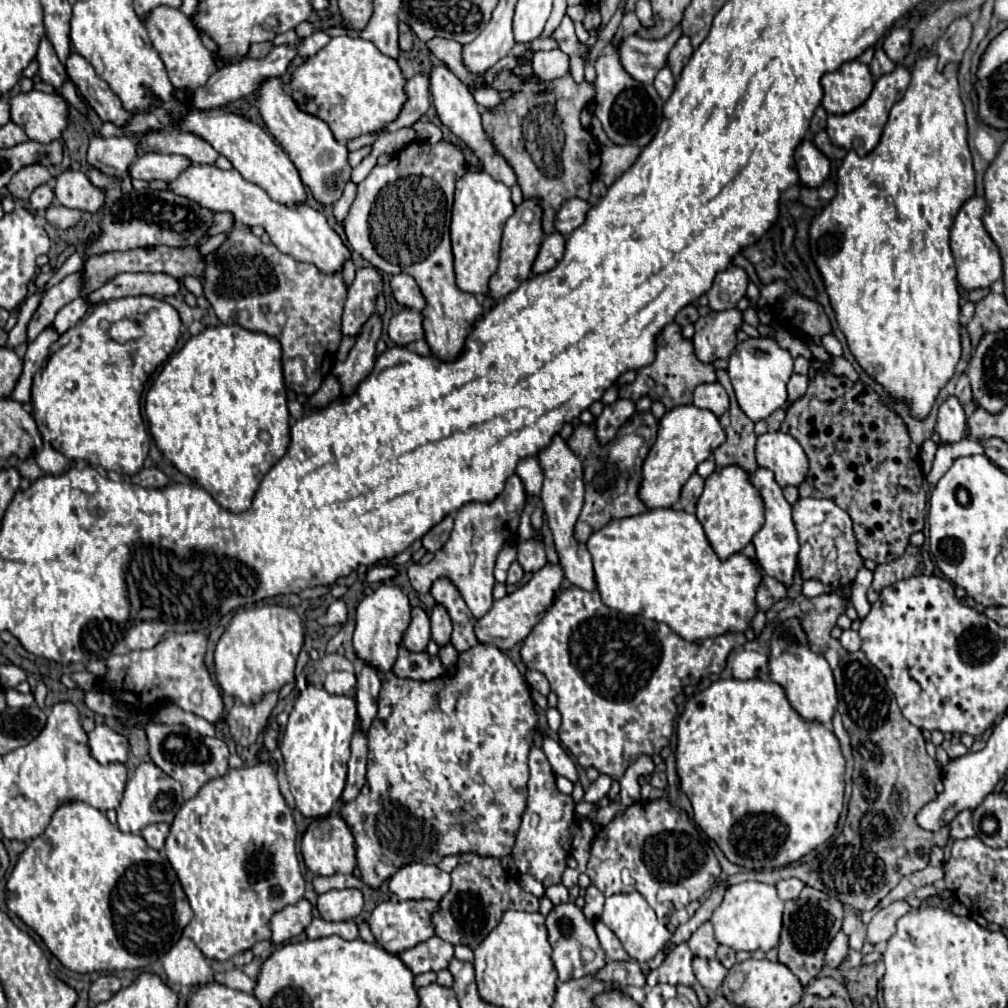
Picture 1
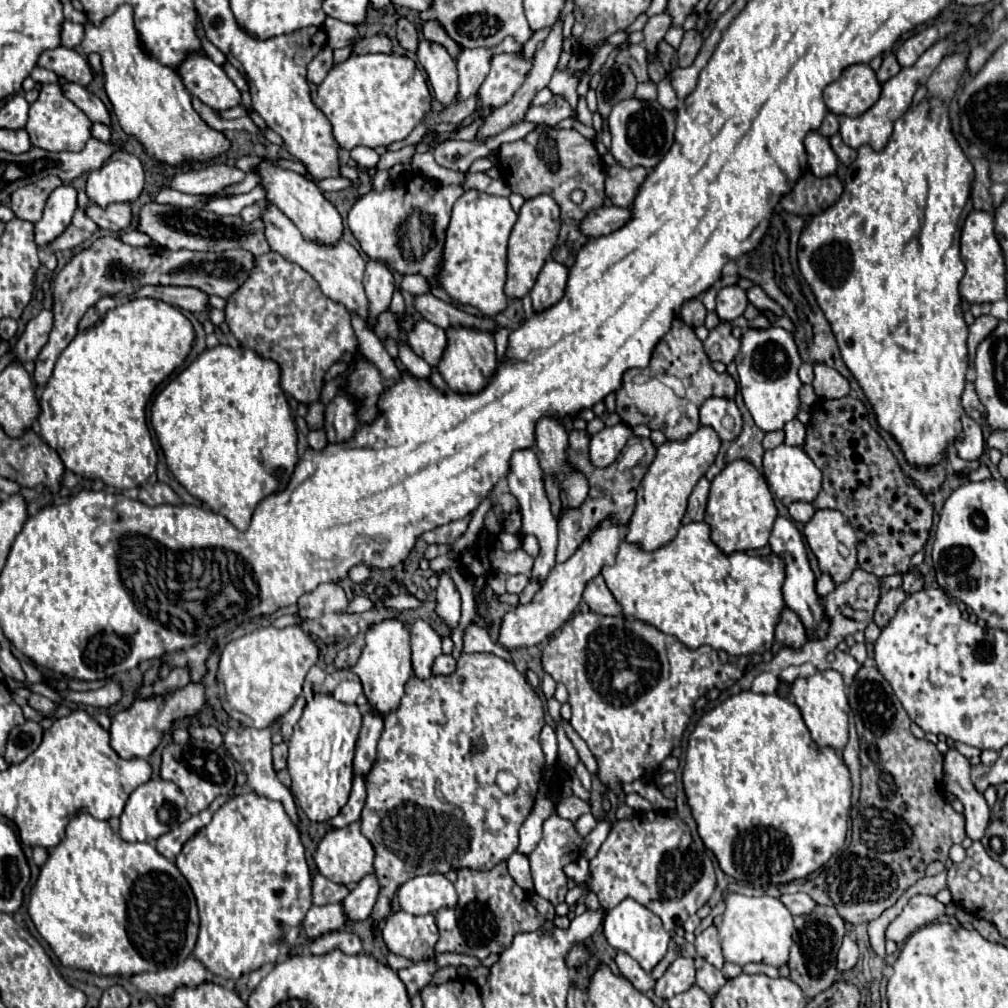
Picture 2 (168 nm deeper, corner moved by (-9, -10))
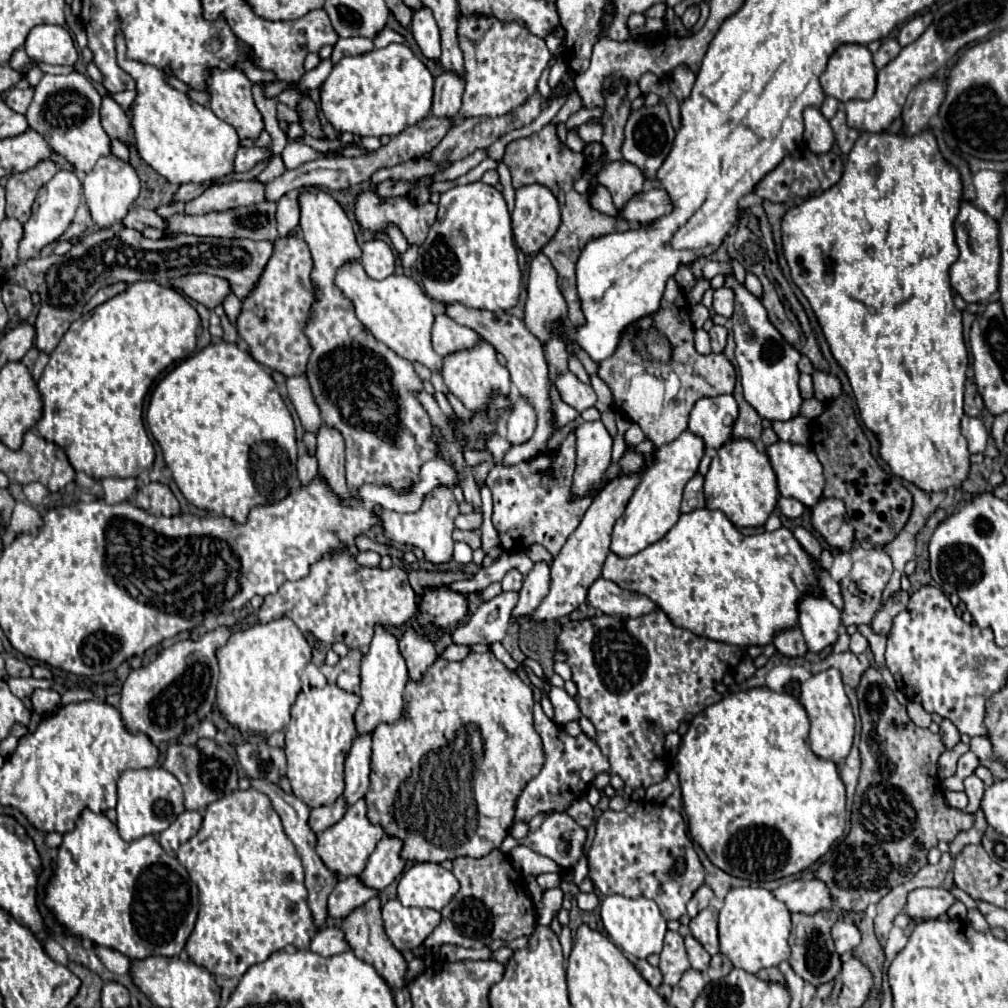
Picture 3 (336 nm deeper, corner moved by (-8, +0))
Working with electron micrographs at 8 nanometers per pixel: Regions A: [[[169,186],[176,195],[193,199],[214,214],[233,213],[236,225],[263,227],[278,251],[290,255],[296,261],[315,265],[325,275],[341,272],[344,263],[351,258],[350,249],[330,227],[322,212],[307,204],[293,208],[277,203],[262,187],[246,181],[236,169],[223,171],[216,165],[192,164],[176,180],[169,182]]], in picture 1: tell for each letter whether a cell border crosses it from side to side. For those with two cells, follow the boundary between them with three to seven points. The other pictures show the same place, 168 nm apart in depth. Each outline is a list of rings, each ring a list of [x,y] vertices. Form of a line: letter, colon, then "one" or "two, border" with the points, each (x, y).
A: one

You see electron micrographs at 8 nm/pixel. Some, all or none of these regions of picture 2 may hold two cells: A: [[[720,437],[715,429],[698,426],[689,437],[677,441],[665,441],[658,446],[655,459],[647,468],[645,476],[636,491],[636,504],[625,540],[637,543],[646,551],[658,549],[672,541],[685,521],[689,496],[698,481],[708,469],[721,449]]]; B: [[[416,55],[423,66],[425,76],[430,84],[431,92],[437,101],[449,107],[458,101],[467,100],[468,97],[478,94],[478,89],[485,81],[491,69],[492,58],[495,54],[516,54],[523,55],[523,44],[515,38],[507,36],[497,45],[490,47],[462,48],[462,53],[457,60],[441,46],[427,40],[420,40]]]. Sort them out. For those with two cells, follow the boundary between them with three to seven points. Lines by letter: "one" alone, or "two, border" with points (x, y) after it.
A: one
B: two, border (456, 60), (455, 68), (458, 77), (458, 93), (456, 98), (458, 100)

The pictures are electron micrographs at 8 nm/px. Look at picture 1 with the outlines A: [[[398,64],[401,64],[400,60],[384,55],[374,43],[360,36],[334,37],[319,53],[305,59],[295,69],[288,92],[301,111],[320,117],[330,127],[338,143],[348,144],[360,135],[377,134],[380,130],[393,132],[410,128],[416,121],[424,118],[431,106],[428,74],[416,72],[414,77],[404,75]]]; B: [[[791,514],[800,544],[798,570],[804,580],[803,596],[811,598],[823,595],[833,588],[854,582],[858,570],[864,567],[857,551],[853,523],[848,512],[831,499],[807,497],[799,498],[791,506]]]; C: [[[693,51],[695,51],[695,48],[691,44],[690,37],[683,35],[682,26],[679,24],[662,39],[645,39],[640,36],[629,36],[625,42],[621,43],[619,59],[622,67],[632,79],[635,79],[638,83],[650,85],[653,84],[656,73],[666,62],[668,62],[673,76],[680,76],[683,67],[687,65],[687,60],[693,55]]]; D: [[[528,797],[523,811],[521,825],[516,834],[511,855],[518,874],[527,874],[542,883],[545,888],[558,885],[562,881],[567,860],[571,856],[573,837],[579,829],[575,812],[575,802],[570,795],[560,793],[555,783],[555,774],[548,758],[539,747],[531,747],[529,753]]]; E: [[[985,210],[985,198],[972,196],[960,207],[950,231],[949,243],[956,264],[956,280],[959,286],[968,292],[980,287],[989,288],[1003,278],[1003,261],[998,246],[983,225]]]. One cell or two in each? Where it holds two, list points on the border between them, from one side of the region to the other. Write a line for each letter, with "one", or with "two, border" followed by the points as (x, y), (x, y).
A: two, border (408, 76), (404, 88), (406, 93), (405, 102), (397, 117), (385, 129)
B: two, border (804, 580), (807, 578), (819, 579), (832, 588)
C: two, border (682, 33), (667, 53), (667, 61)
D: one
E: one

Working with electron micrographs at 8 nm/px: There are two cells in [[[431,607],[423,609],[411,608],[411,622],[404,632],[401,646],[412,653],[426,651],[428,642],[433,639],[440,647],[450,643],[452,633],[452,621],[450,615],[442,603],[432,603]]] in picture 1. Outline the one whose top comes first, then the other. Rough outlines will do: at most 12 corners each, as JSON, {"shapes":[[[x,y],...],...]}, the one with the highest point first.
{"shapes":[[[434,602],[428,611],[431,639],[450,643],[453,628],[446,607]],[[411,608],[401,646],[426,651],[431,640],[428,609]]]}

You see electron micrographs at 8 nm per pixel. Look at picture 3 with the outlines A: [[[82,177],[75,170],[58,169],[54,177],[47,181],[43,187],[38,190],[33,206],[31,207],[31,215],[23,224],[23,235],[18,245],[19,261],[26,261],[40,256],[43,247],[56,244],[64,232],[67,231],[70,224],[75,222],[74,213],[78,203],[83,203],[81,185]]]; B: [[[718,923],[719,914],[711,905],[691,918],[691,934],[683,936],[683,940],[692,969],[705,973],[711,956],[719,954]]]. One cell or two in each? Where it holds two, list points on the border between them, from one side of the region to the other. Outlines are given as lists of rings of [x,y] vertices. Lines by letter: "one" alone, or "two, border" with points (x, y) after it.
A: one
B: two, border (690, 934), (700, 944), (711, 955)

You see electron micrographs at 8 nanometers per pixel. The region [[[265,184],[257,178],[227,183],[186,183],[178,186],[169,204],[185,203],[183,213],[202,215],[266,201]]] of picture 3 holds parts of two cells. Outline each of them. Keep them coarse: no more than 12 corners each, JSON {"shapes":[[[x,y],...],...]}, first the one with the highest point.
{"shapes":[[[257,178],[217,184],[184,204],[186,215],[266,201]],[[186,183],[178,186],[169,204],[187,203],[213,186]]]}

